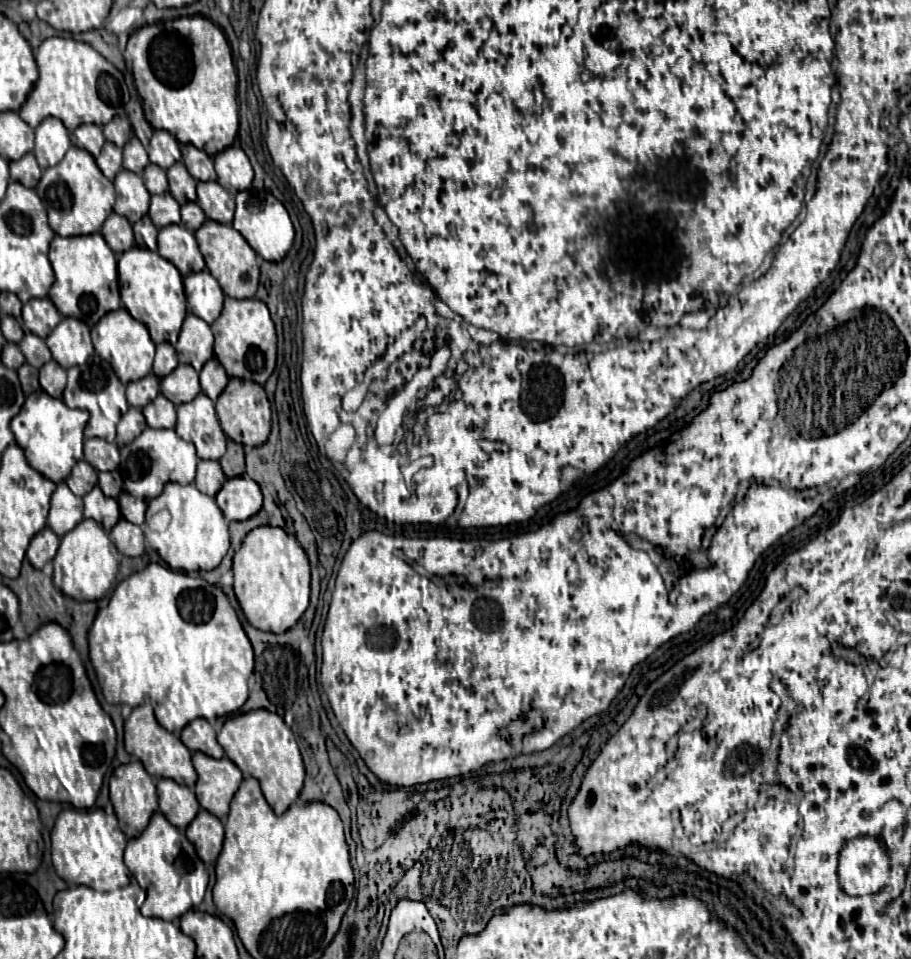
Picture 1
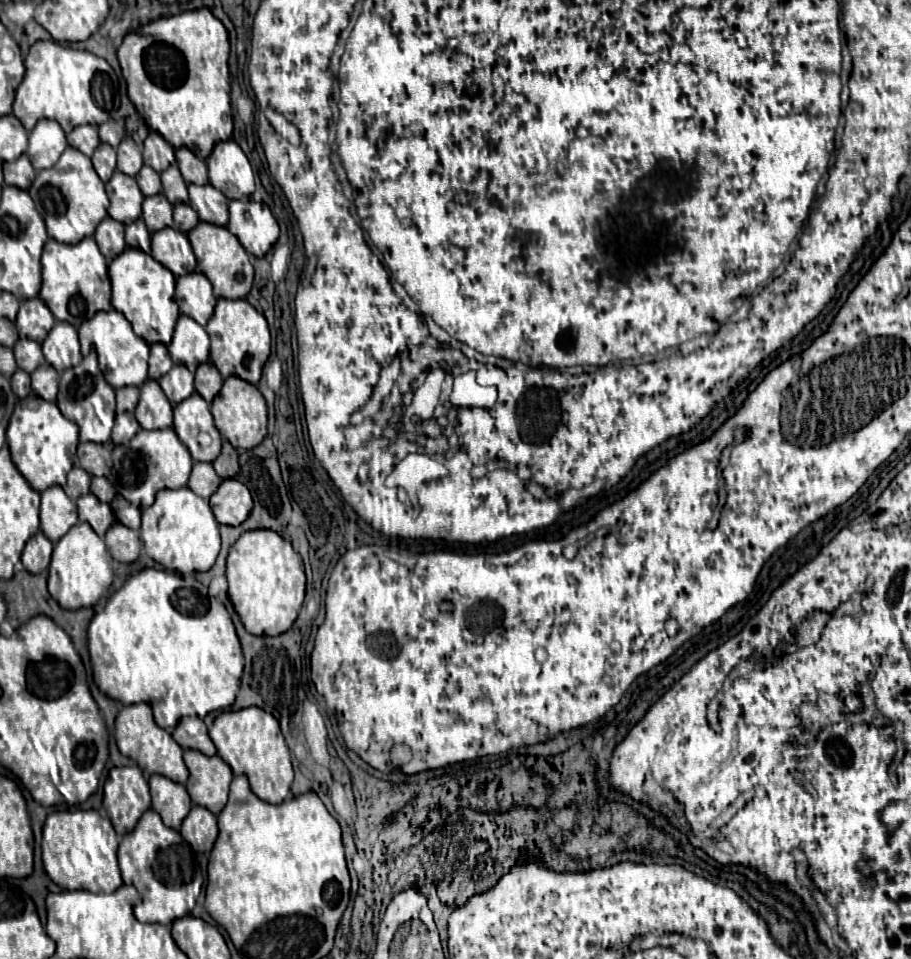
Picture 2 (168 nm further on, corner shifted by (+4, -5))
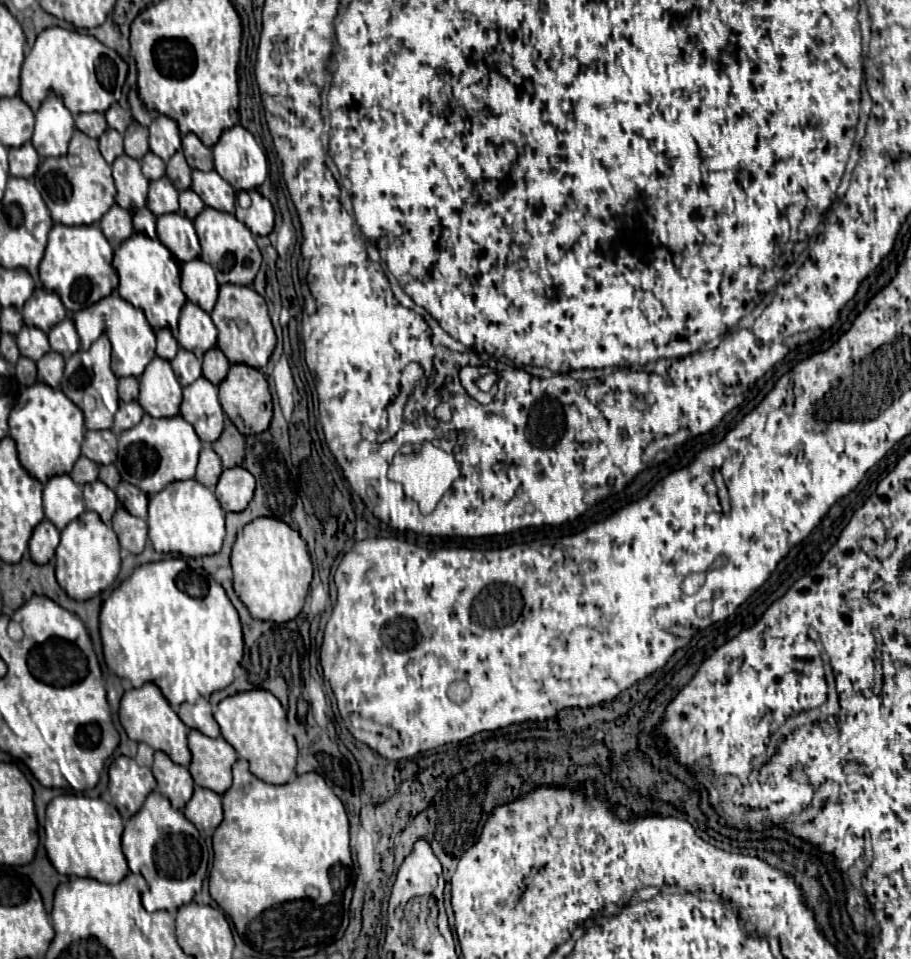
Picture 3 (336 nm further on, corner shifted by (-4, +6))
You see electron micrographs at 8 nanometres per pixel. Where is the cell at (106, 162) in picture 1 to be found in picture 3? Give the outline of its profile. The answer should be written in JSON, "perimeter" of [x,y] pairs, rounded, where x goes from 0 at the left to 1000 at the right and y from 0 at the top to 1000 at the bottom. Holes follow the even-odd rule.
{"perimeter":[[[117,133],[109,144],[109,156],[117,171],[124,171],[124,167],[135,161],[135,142],[128,136]]]}

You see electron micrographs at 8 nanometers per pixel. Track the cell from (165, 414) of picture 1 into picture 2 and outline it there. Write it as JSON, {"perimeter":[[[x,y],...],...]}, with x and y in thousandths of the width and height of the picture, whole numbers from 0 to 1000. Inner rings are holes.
{"perimeter":[[[170,395],[155,401],[148,435],[157,447],[183,447],[190,443],[190,424]]]}

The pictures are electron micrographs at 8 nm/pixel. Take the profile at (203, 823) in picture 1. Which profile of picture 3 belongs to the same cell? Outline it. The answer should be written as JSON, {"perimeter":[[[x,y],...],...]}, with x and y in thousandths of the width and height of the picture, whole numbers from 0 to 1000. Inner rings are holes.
{"perimeter":[[[214,820],[212,832],[205,836],[201,849],[214,859],[214,863],[218,863],[218,868],[236,865],[245,855],[243,830],[227,822]]]}

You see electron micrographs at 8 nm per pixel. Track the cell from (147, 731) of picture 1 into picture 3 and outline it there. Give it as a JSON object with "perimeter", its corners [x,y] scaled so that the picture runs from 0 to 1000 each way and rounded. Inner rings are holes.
{"perimeter":[[[161,711],[155,717],[139,719],[133,728],[131,751],[144,772],[159,774],[168,782],[181,784],[183,788],[188,788],[188,792],[192,792],[192,797],[207,799],[207,795],[210,795],[210,784],[205,778],[207,759],[196,751],[196,747],[190,742],[190,738],[186,736],[186,732],[181,730],[181,726],[177,724],[177,719],[170,713]]]}

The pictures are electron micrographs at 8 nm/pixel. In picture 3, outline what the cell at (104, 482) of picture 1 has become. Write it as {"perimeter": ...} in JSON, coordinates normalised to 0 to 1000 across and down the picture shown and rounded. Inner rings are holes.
{"perimeter":[[[120,484],[120,486],[111,486],[111,488],[109,488],[109,501],[115,503],[122,511],[126,511],[128,505],[133,502],[133,497],[128,488],[126,488],[124,484]]]}

